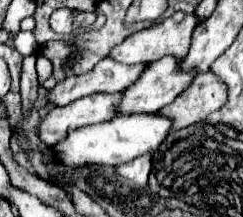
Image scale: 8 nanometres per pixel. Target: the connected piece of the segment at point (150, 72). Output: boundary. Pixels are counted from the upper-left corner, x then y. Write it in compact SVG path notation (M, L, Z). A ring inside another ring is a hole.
M172 56L148 64L134 86L122 92L118 114L154 114L186 90L194 76L194 72L180 72L180 62Z

